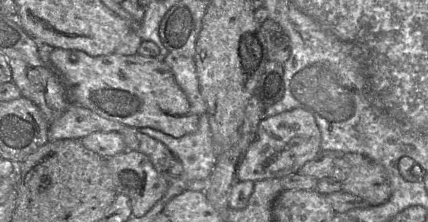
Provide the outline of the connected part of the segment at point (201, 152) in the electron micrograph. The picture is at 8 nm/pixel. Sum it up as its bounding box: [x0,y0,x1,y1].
[138,115,218,185]

